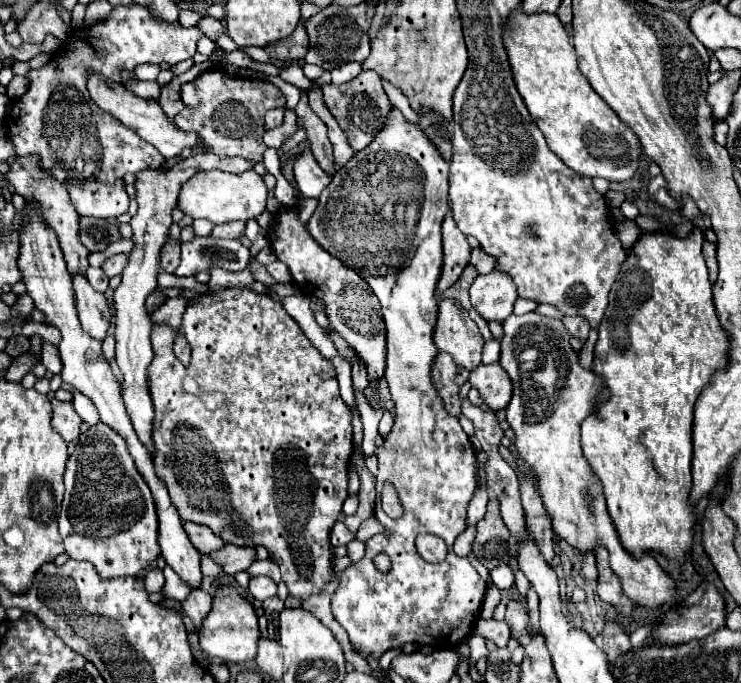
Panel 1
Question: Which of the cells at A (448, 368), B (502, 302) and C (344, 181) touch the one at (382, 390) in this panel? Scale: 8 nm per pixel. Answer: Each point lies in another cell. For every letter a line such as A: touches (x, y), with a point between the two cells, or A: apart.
A: apart
B: apart
C: touches (388, 387)

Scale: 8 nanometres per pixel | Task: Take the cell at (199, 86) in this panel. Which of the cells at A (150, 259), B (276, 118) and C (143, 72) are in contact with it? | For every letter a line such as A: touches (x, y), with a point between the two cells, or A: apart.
A: touches (230, 155)
B: touches (266, 112)
C: apart

